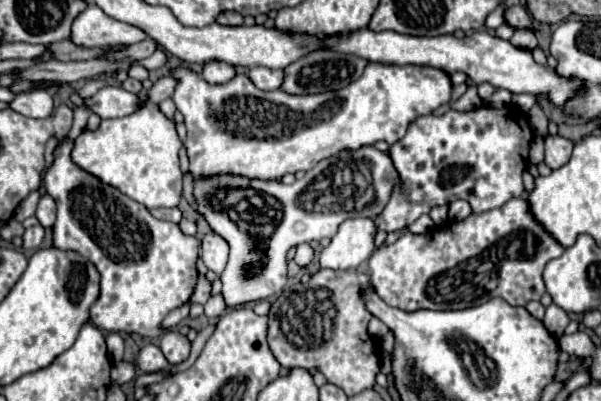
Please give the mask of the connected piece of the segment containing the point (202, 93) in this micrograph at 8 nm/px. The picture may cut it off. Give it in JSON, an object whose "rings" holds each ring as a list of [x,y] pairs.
{"rings":[[[368,63],[360,79],[338,89],[338,93],[326,91],[318,95],[290,95],[282,89],[260,91],[248,75],[236,75],[232,81],[222,85],[210,85],[190,69],[176,69],[172,77],[180,81],[172,99],[188,127],[184,145],[188,149],[190,173],[194,179],[206,179],[218,173],[246,175],[250,179],[282,179],[286,173],[308,171],[318,161],[336,155],[342,149],[358,149],[374,145],[376,141],[394,145],[406,135],[406,129],[414,119],[448,103],[452,95],[452,81],[446,71],[416,65],[398,67]]]}

